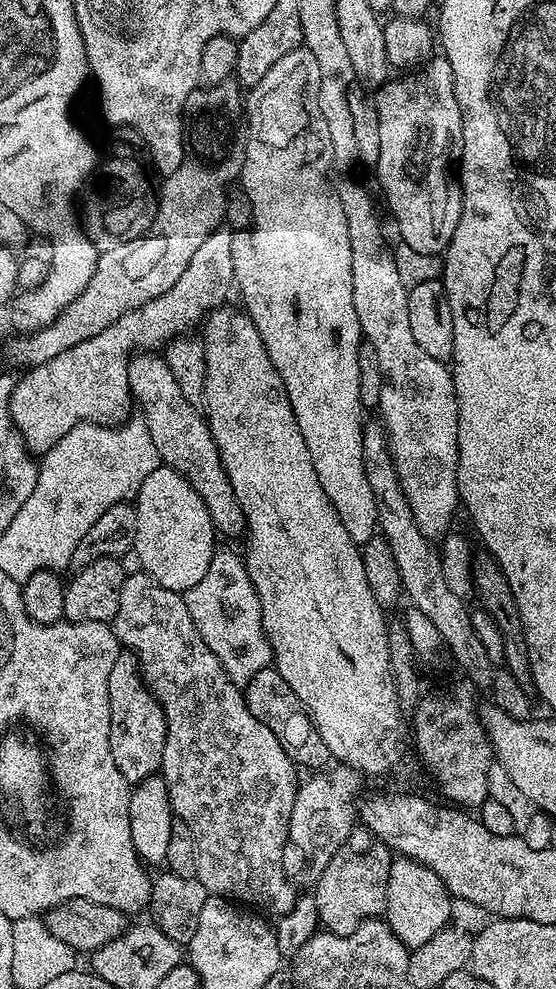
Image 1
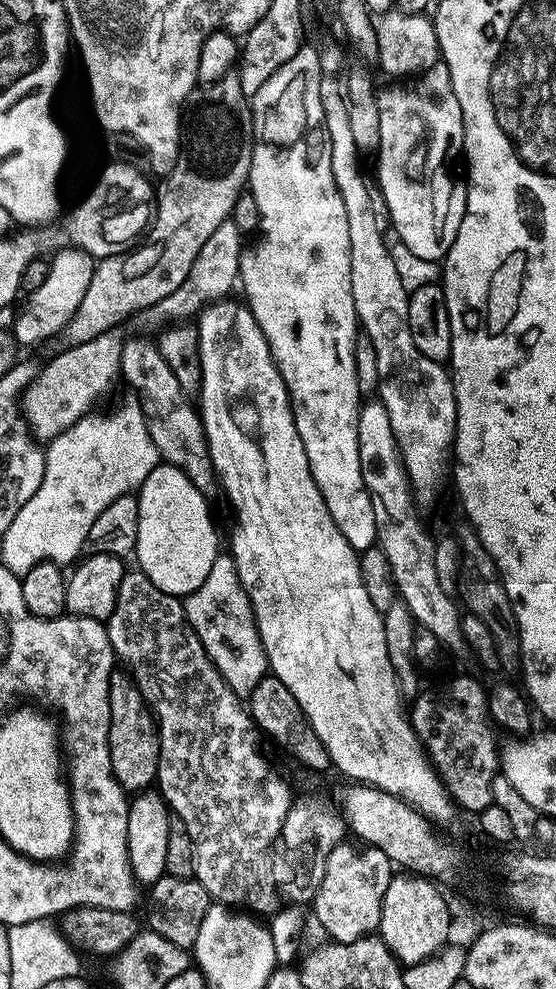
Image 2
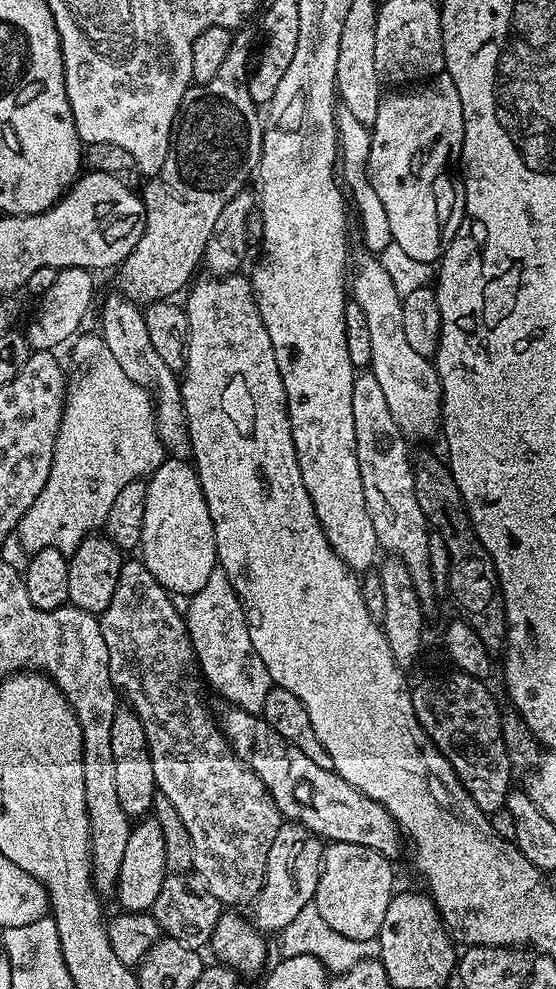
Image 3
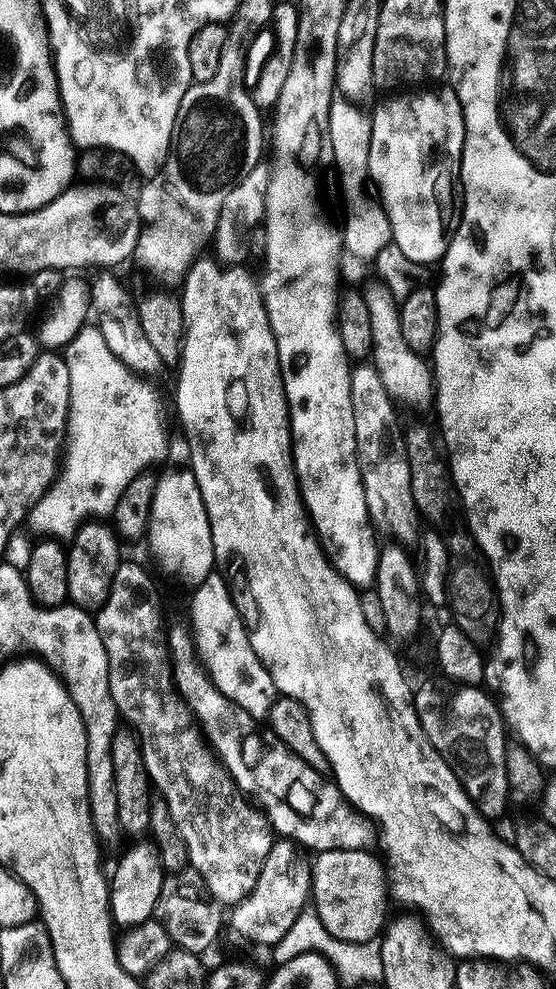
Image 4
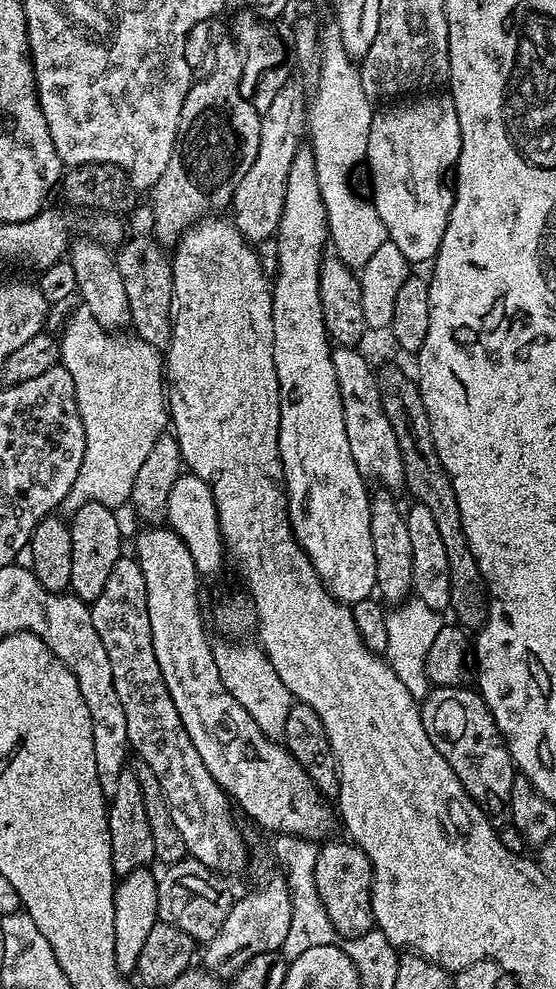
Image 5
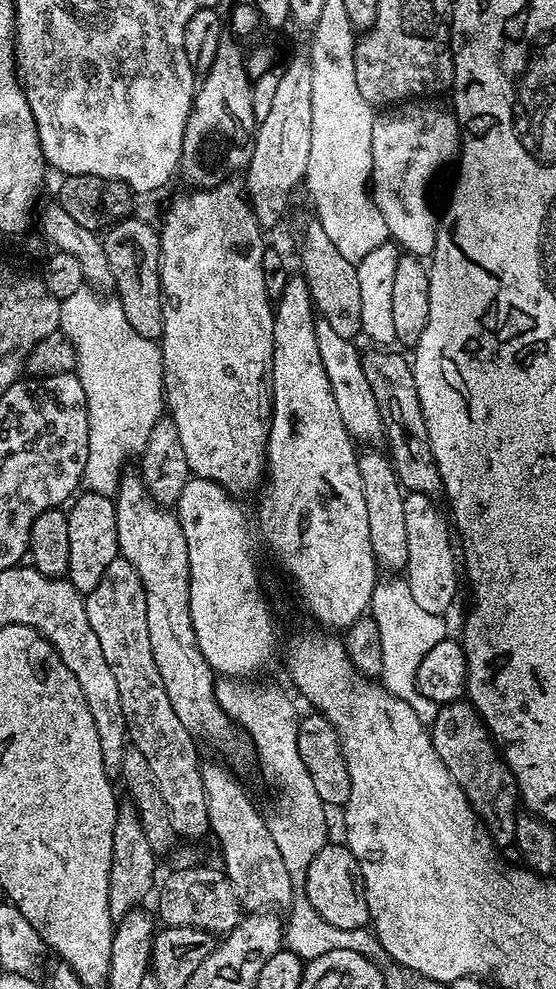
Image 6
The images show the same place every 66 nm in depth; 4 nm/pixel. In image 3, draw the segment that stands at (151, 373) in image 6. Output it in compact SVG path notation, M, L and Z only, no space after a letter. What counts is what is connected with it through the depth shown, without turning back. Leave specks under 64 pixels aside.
M84 335L75 337L71 345L72 352L80 360L96 361L67 397L60 433L54 446L50 478L46 478L42 494L34 498L30 510L26 510L26 514L19 522L18 537L20 536L20 544L28 554L43 548L53 548L70 554L88 535L95 533L103 525L110 506L114 506L114 498L118 498L122 489L130 486L130 482L155 472L158 465L166 459L166 449L156 433L152 397L145 388L138 386L138 382L126 378L122 366L118 366L118 362L114 362L114 358L108 355L108 349L99 335Z

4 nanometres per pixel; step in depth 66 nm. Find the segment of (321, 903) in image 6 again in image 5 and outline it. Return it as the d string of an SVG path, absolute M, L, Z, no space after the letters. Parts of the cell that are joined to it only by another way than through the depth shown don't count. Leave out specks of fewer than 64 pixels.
M351 842L328 844L319 849L314 882L318 897L340 938L366 935L374 928L372 918L372 863L361 848Z

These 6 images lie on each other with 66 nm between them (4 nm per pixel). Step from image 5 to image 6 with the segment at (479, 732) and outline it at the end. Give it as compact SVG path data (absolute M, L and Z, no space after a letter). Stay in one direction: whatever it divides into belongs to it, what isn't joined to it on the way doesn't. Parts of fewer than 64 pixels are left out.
M468 702L445 704L430 725L430 731L434 750L438 750L438 758L446 762L446 770L450 770L462 794L466 794L470 806L478 814L484 829L488 831L492 843L500 850L511 845L515 838L515 822L518 815L516 779L512 777L512 771L505 764L504 757L500 755L480 715Z

